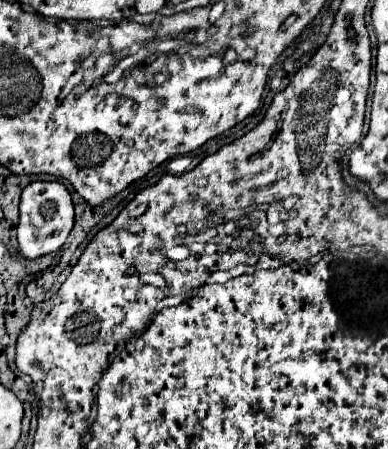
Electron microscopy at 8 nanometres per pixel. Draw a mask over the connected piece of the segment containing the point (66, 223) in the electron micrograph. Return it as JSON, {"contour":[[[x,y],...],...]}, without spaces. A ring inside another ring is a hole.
{"contour":[[[35,180],[23,190],[19,206],[19,224],[17,224],[19,252],[23,258],[33,260],[57,252],[65,244],[71,228],[73,228],[73,200],[61,182]]]}

